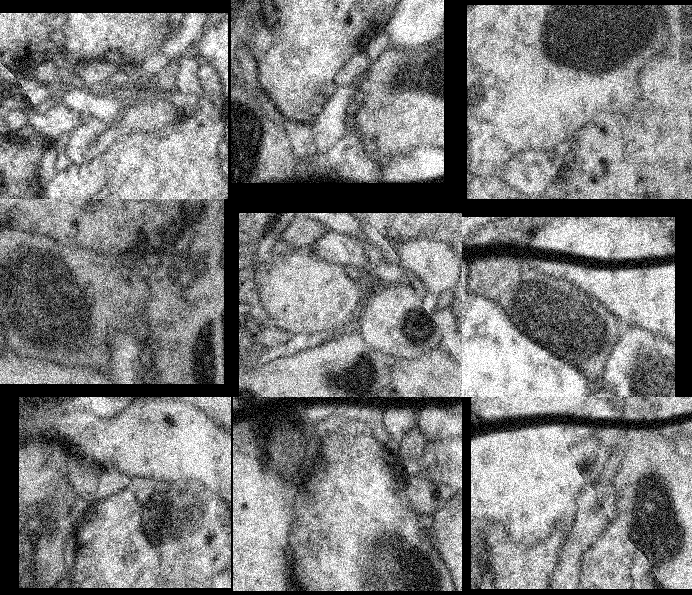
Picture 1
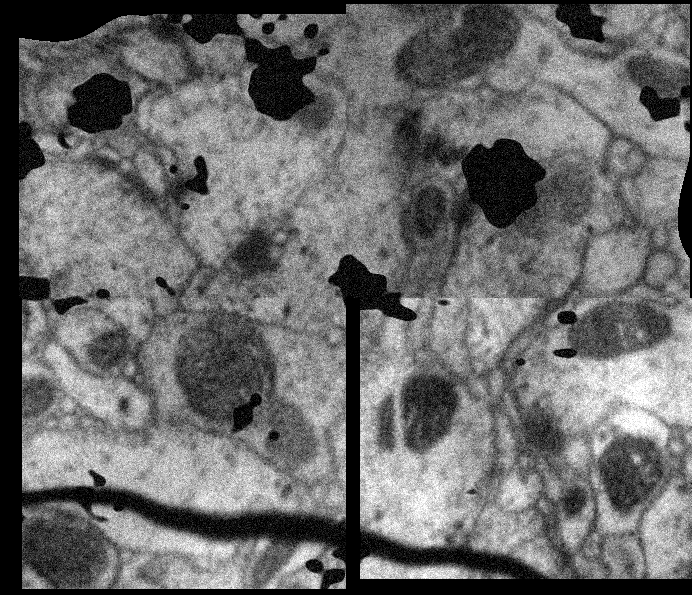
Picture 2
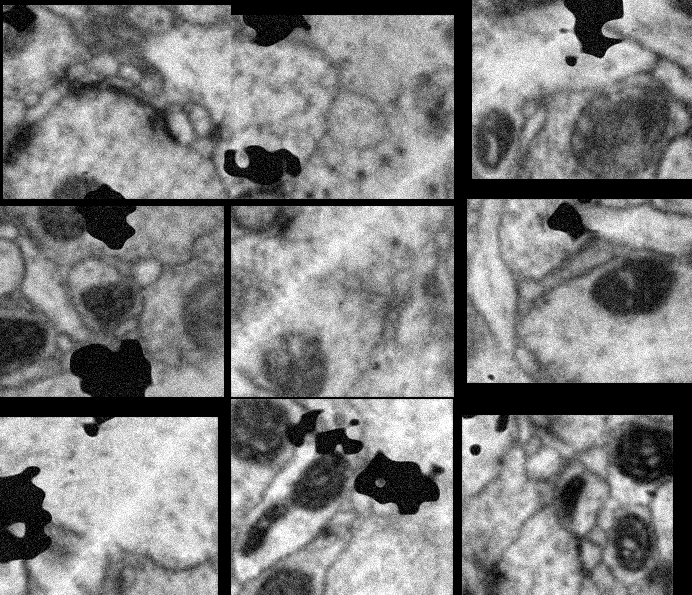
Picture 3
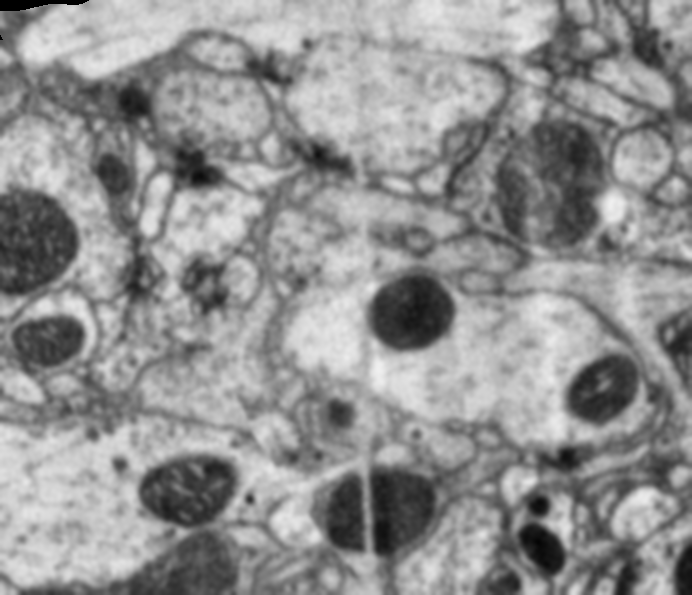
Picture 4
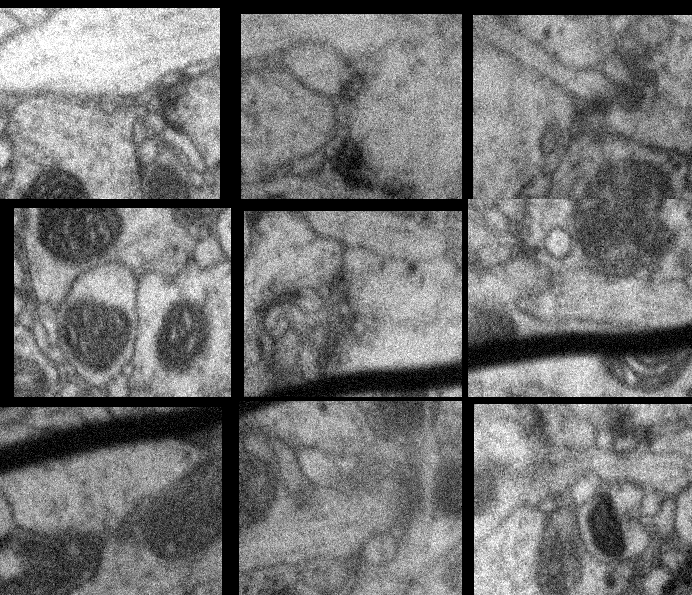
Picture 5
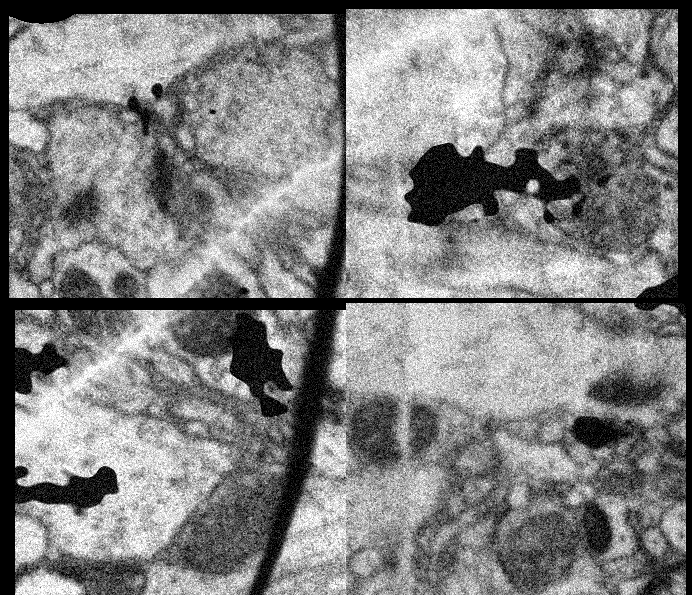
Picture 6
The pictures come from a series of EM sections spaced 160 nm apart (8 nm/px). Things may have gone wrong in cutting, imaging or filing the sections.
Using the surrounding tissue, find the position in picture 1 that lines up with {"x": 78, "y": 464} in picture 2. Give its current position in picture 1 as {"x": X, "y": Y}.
{"x": 595, "y": 248}

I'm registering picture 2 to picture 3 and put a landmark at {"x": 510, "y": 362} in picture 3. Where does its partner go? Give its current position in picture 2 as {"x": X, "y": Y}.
{"x": 478, "y": 423}

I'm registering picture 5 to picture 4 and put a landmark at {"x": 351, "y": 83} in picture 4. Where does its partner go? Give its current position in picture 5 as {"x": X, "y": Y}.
{"x": 426, "y": 101}

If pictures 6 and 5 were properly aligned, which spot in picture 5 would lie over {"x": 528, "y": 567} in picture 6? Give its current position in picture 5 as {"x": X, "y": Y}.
{"x": 546, "y": 569}

